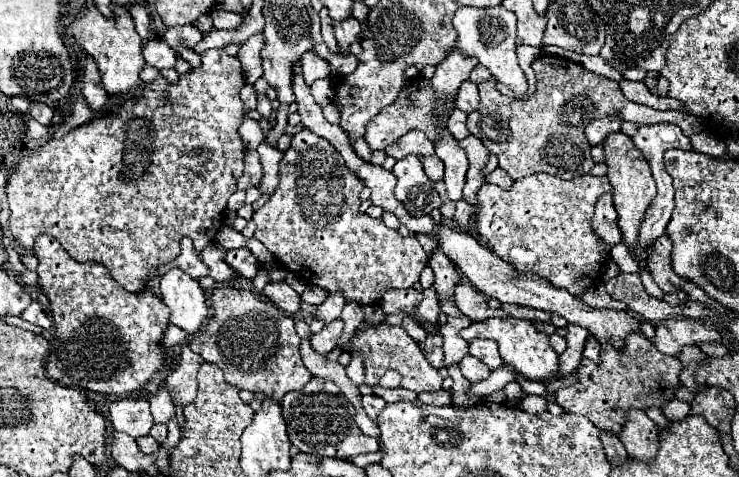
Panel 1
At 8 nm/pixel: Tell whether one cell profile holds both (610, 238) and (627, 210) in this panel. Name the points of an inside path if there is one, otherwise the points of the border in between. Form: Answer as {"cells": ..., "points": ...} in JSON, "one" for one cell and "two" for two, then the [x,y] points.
{"cells":"two","points":[[611,192],[613,195],[614,207],[617,211],[618,225],[620,226],[623,235],[623,242]]}

